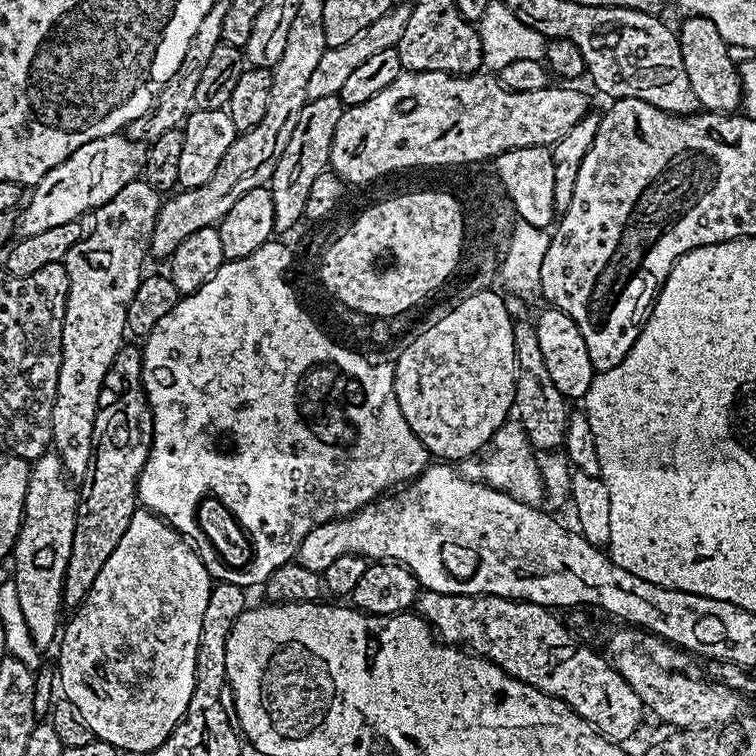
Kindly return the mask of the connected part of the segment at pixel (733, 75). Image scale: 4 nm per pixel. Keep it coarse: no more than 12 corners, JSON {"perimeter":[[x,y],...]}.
{"perimeter":[[705,16],[683,17],[678,35],[701,109],[741,107],[740,70]]}

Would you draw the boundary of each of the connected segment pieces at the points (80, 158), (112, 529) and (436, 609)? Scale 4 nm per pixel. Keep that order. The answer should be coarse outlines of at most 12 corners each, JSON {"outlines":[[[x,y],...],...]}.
{"outlines":[[[94,138],[51,168],[19,237],[80,220],[143,173],[145,145]],[[139,347],[106,370],[65,609],[84,603],[138,507],[152,449]],[[427,590],[414,608],[566,702],[607,740],[646,716],[619,670],[555,611]]]}

